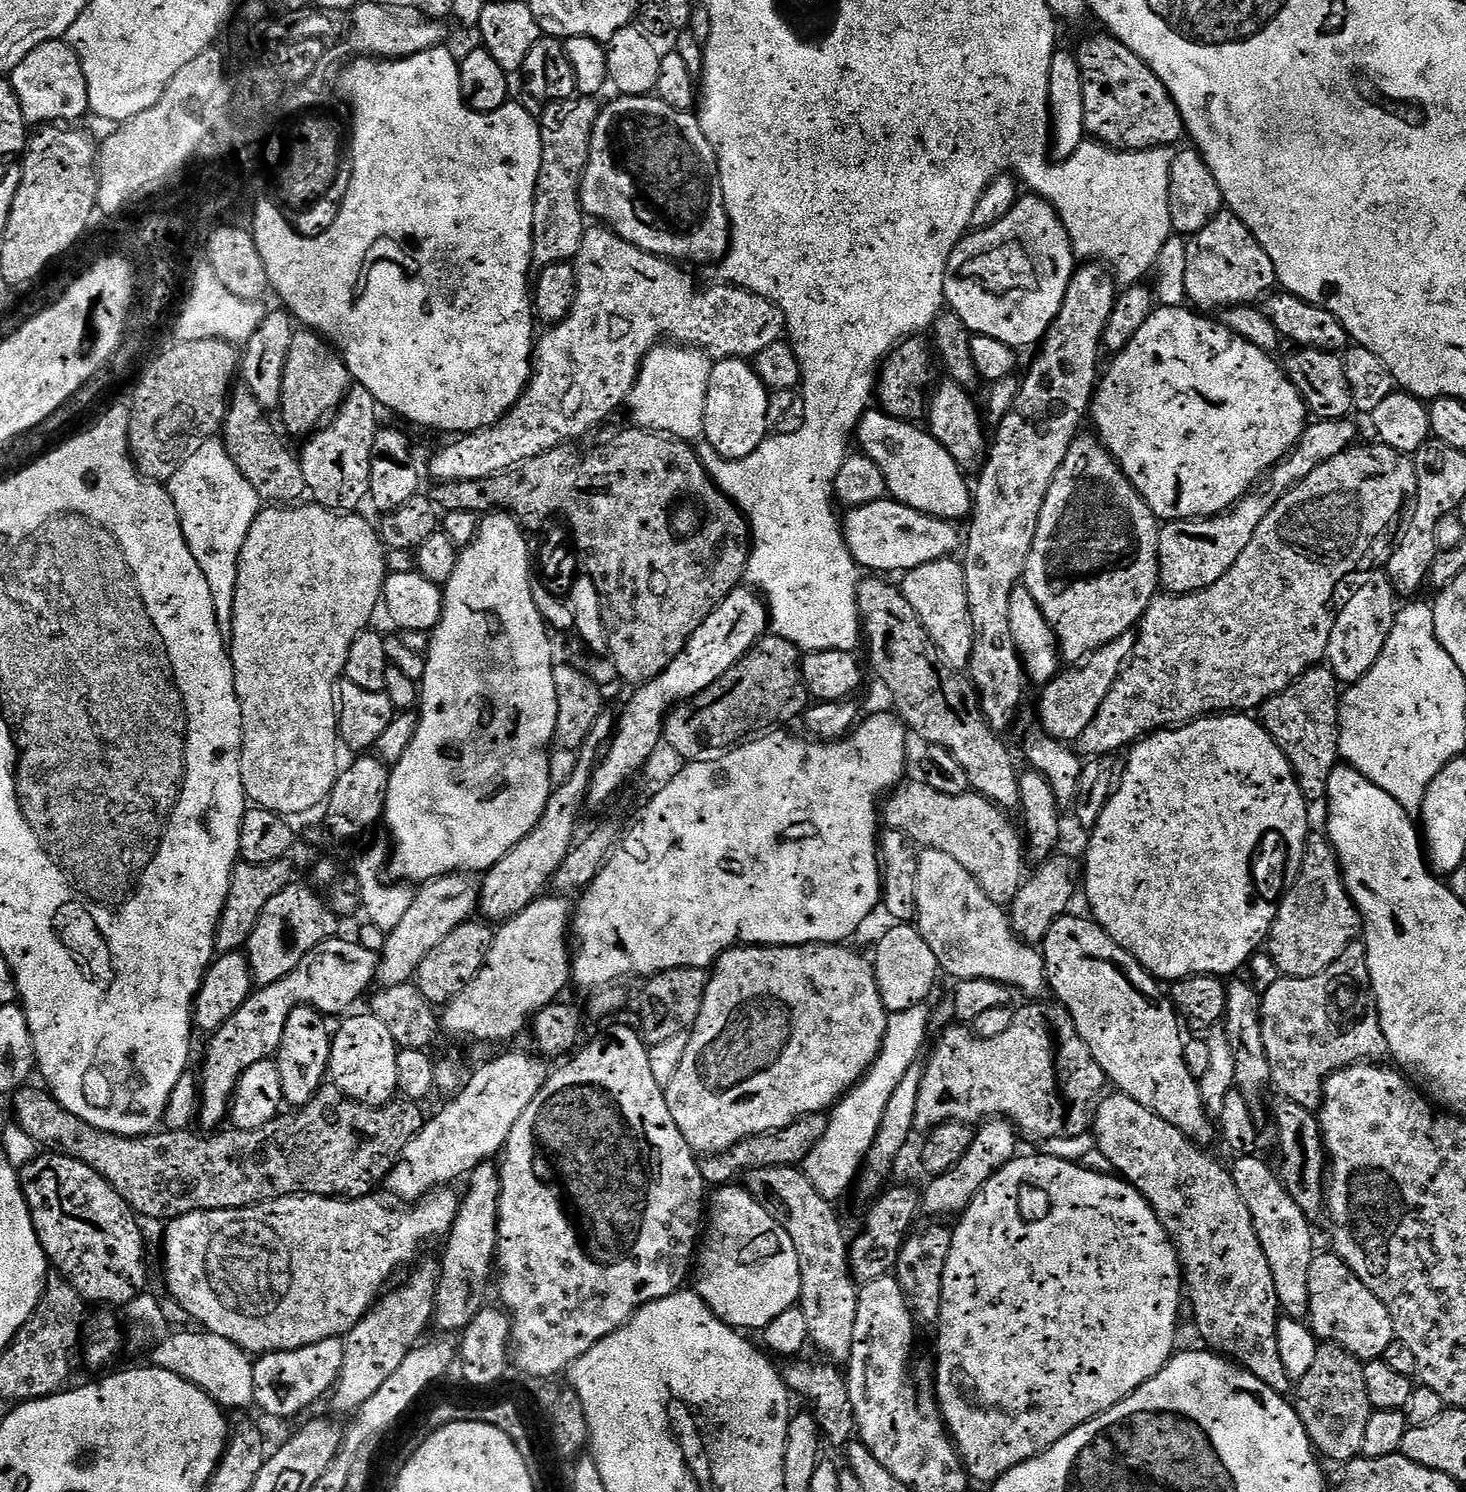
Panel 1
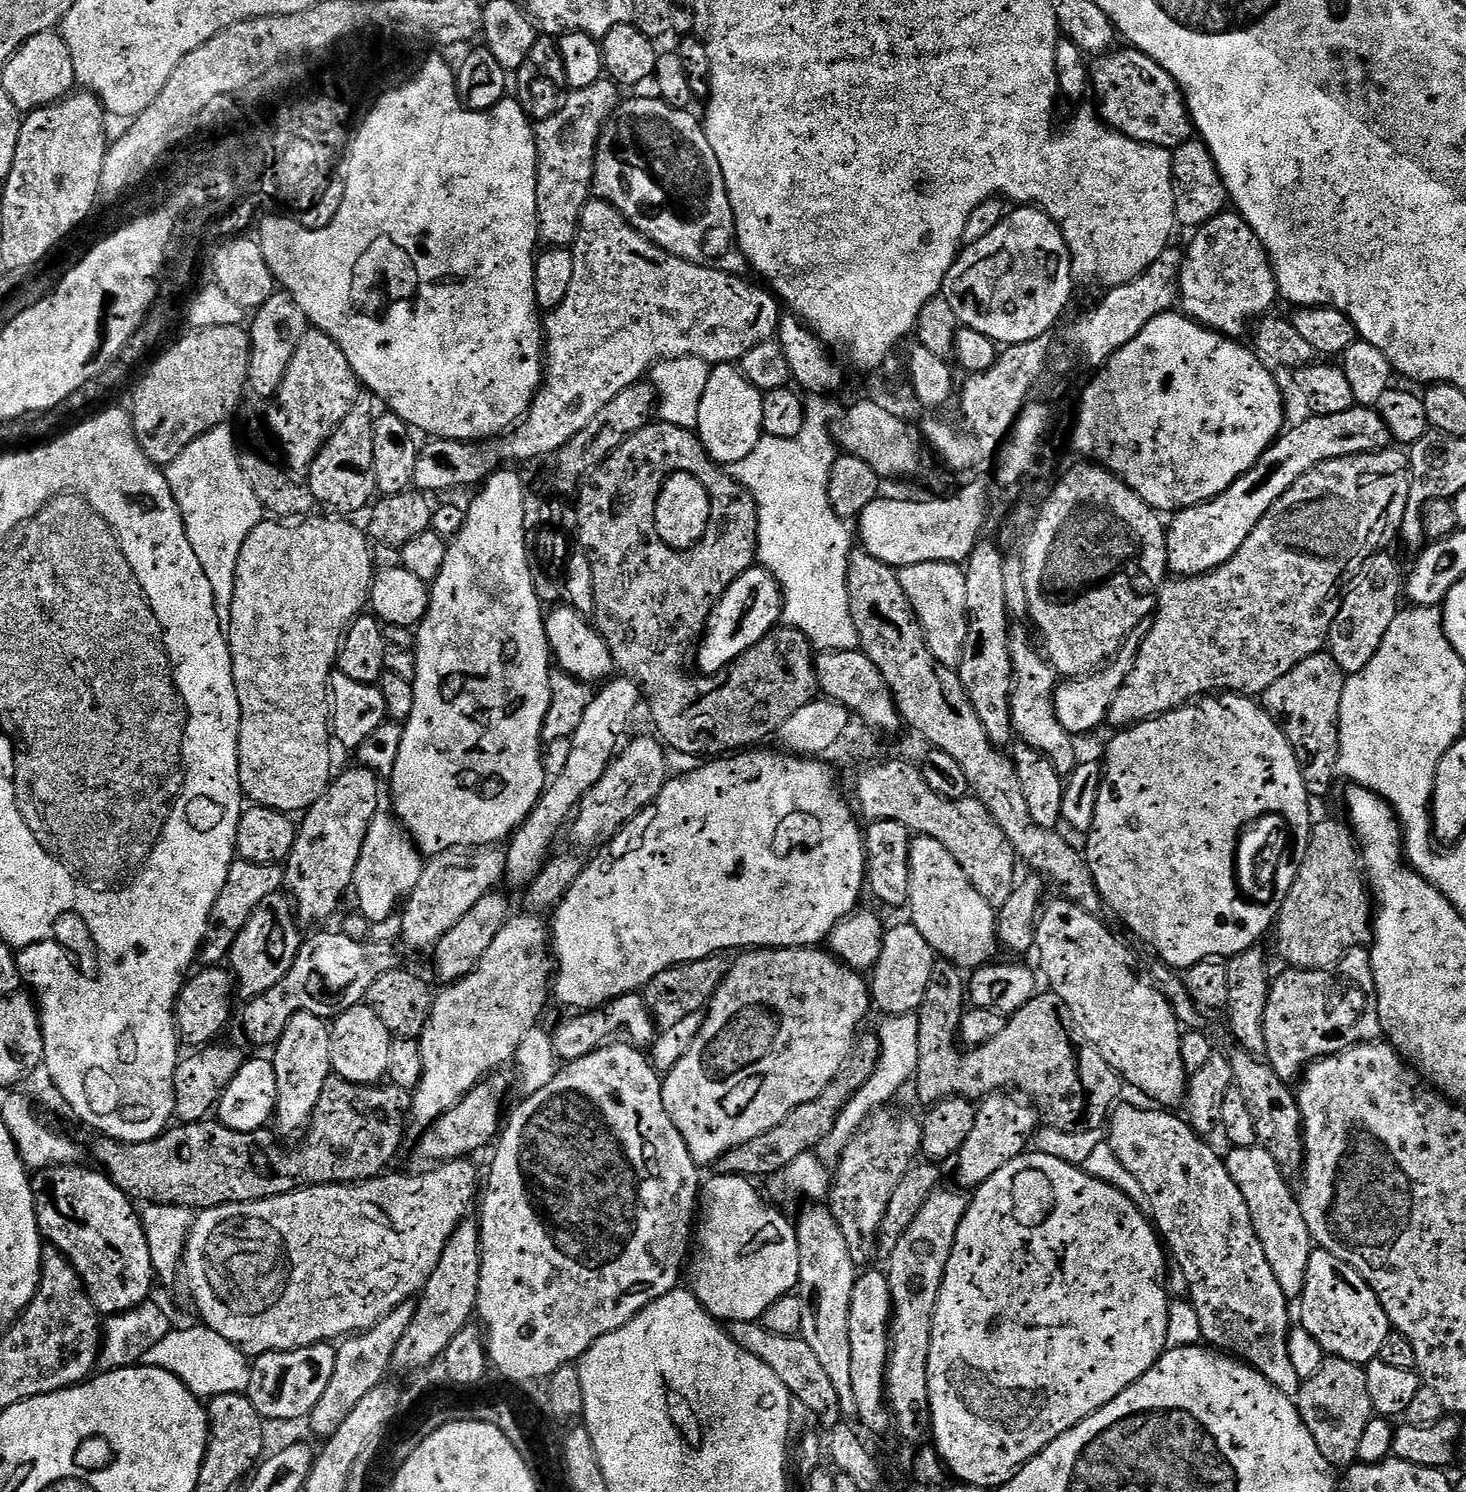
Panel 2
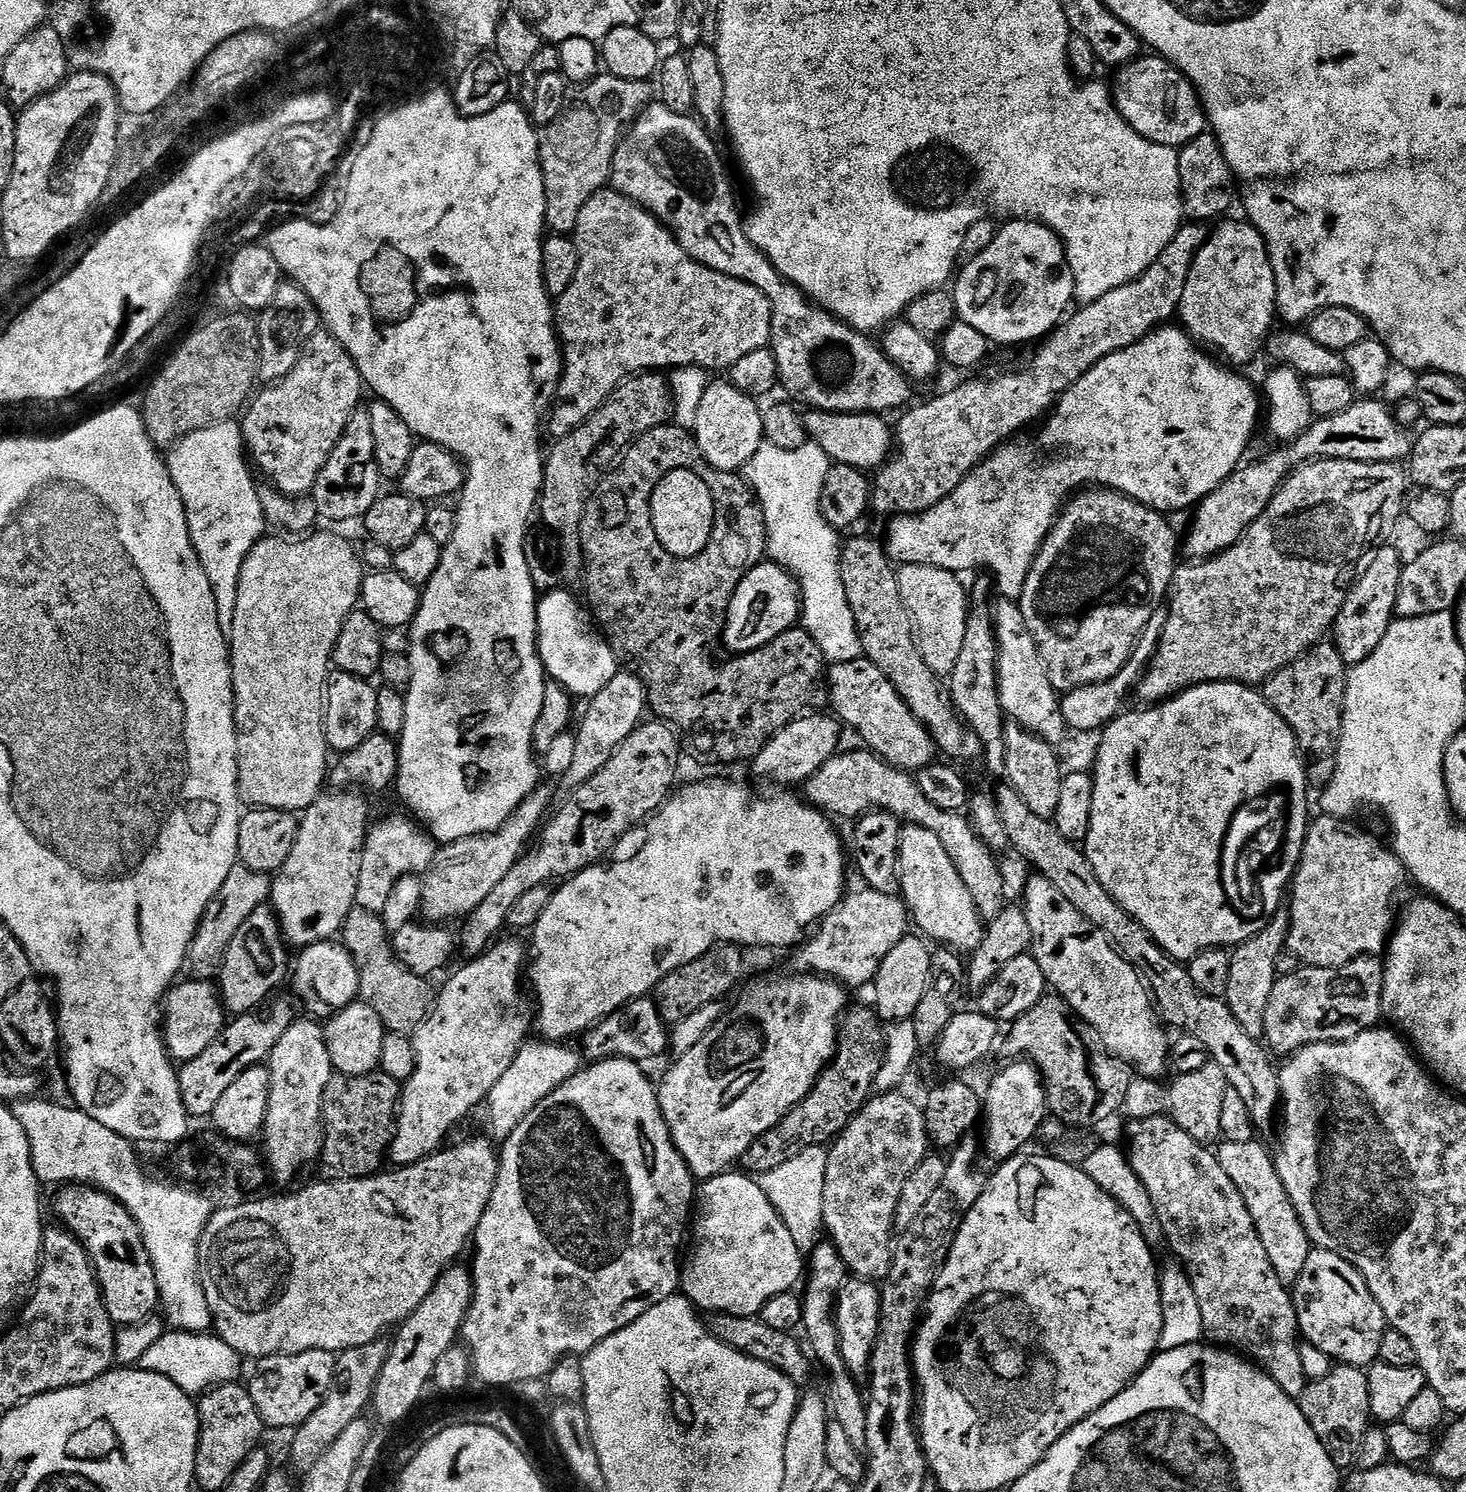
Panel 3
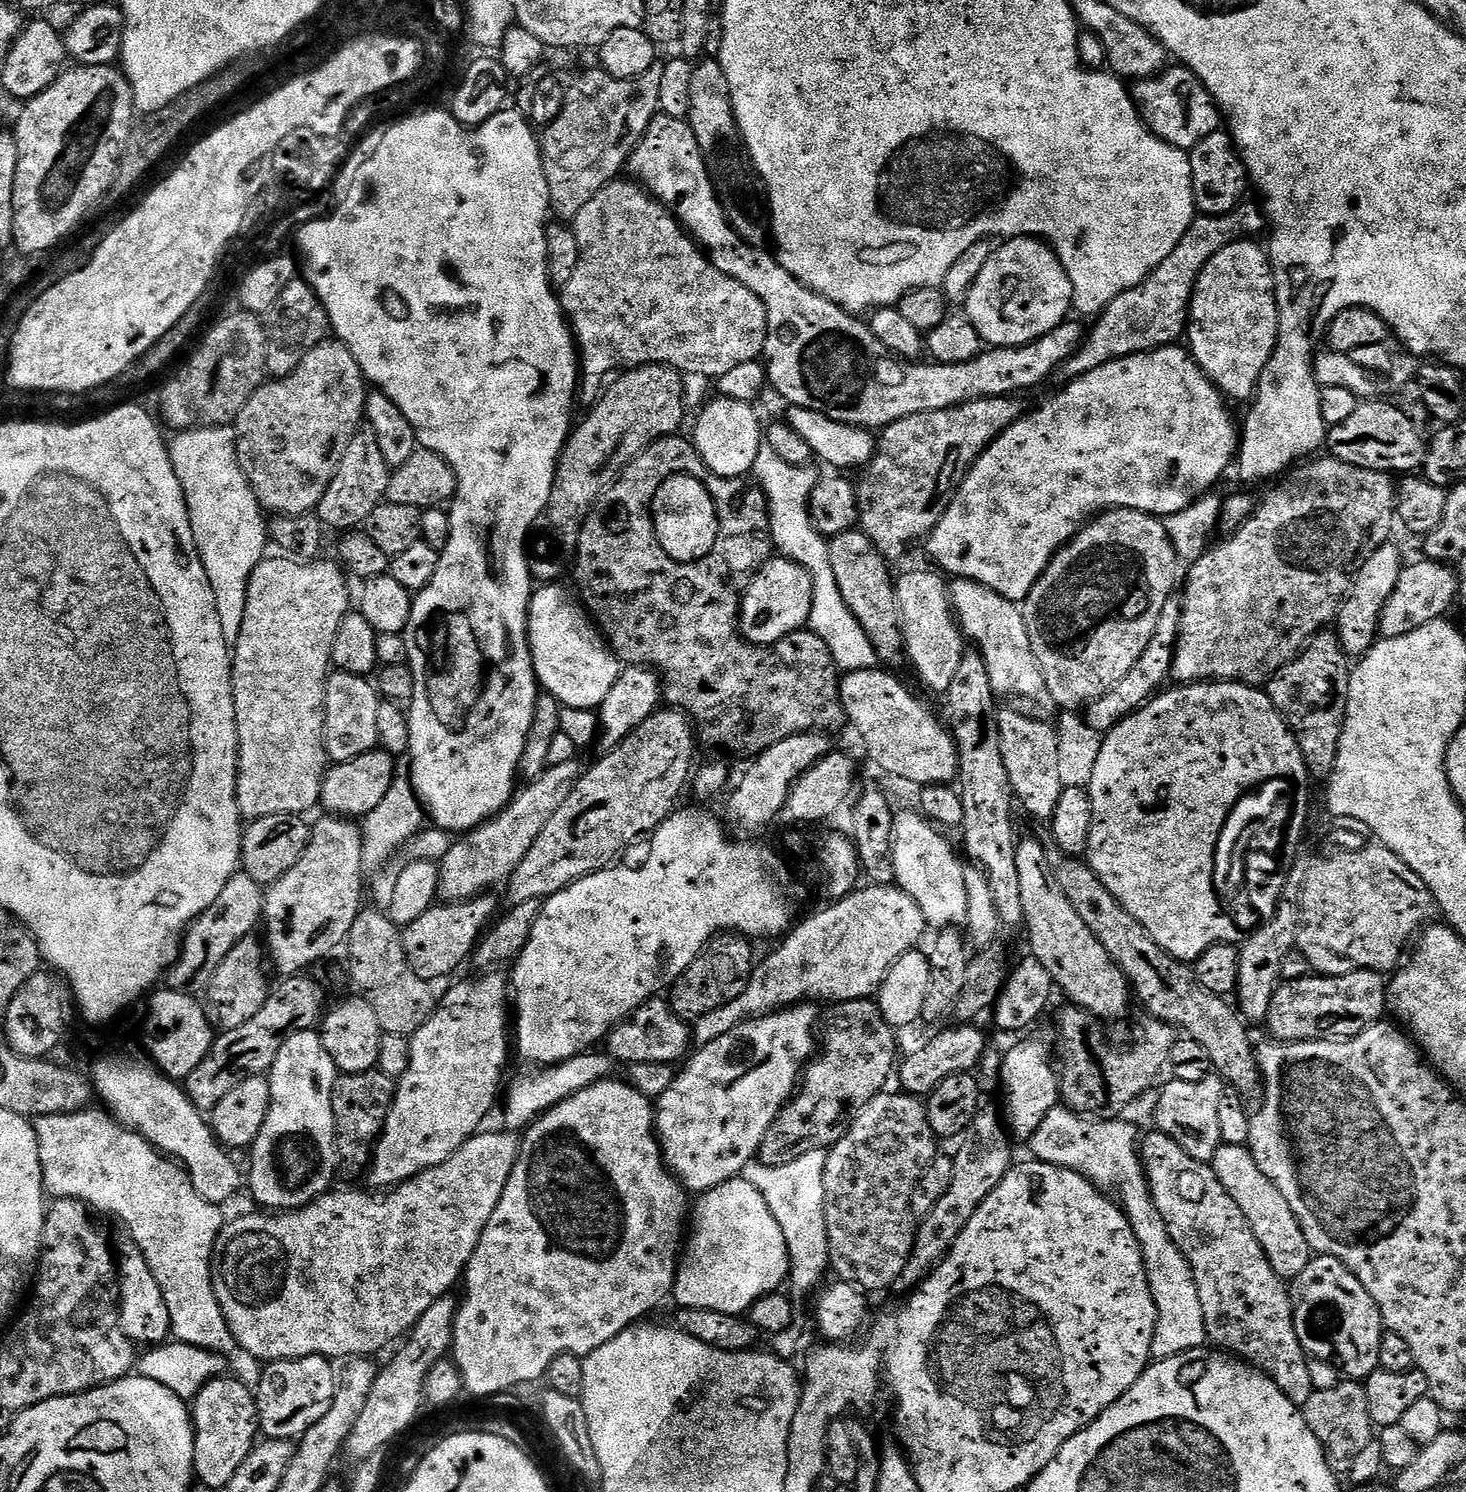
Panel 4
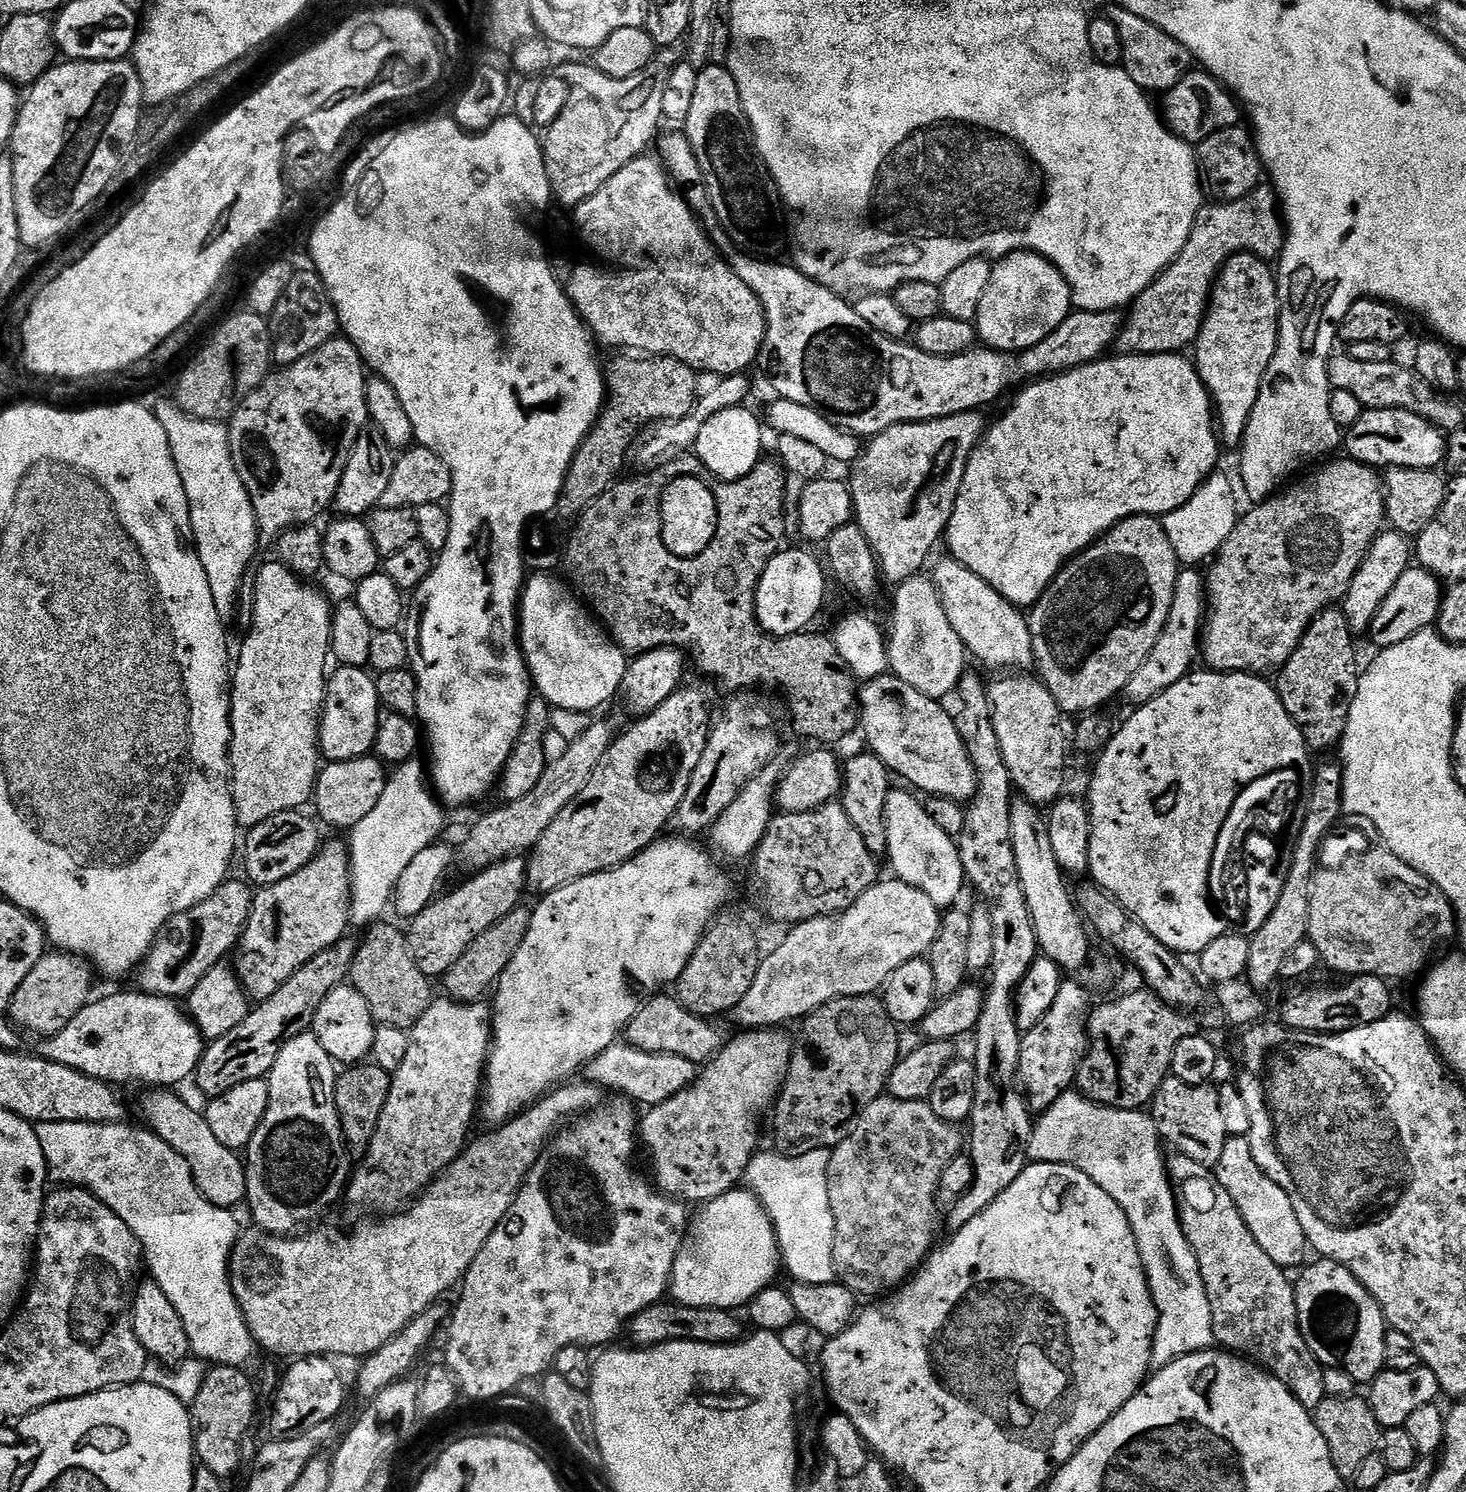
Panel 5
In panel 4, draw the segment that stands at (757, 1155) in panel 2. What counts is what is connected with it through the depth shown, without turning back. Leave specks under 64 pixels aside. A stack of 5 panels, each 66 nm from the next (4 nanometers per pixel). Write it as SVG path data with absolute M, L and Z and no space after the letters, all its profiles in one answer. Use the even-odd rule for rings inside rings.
M872 998L845 1000L837 1003L835 1007L836 1009L828 1016L828 1025L825 1028L823 1025L822 1028L822 1048L825 1048L825 1052L821 1051L814 1062L807 1065L798 1091L774 1118L770 1130L766 1130L766 1138L762 1138L758 1153L761 1164L786 1166L786 1162L794 1162L794 1158L802 1158L802 1154L810 1154L810 1150L833 1148L848 1133L862 1106L866 1106L866 1102L870 1102L885 1091L889 1087L888 1079L891 1076L893 1079L894 1069L898 1064L898 1058L896 1060L898 1032L886 1022L879 1003Z

